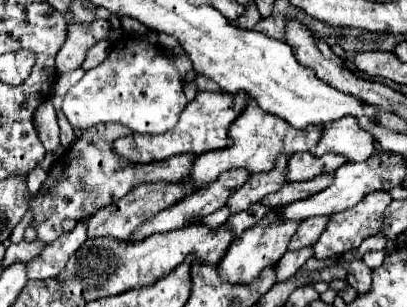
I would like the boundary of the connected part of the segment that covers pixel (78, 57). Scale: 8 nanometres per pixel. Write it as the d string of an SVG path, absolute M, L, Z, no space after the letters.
M96 19L94 25L90 25L90 29L82 29L82 25L70 25L70 21L66 21L66 25L68 25L68 39L56 57L58 73L78 69L86 57L88 47L92 47L100 39L108 39L110 31L108 21L104 19Z

